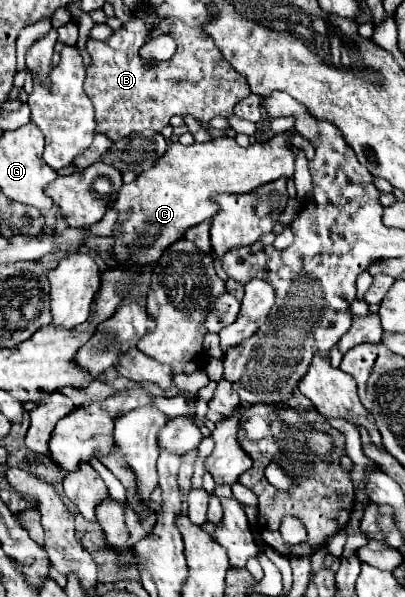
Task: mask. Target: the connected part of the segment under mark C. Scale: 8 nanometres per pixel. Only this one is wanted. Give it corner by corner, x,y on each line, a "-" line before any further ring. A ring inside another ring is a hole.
280,132
266,142
252,142
246,148
238,146
234,138
226,138
226,136
212,138
210,142
194,142
190,146
174,142
166,150
166,154
158,160
156,166
142,172
132,184
124,184
118,192
116,202
112,204
120,214
118,226
114,230
116,236
114,252
118,254
118,258
136,258
136,262
140,264
154,264
160,258
162,250
170,246
174,240
182,238
190,226
196,226
212,218
220,210
220,206
212,200
214,196
224,192
234,194
234,190
238,190
238,194
248,194
258,186
274,182
278,178
292,178
294,162
296,162
296,148
292,146
292,136
294,132

